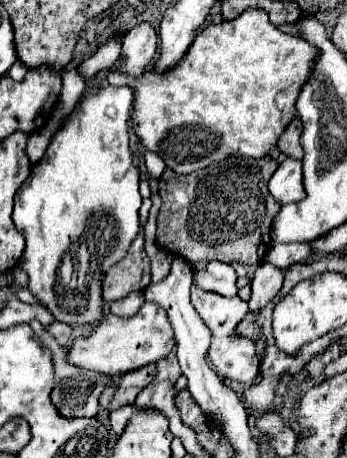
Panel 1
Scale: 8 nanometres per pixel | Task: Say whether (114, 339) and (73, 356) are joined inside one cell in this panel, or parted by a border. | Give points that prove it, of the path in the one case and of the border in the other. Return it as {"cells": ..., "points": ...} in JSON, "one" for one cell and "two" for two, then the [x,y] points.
{"cells":"one","points":[[92,355]]}

